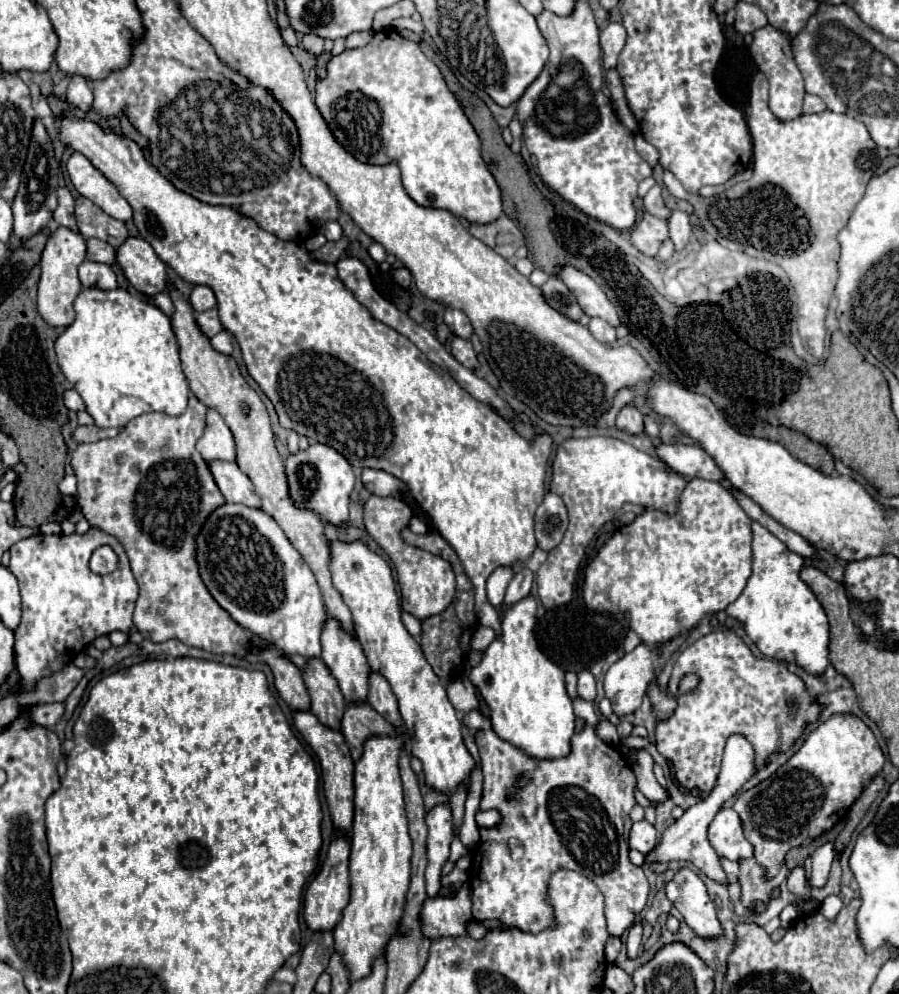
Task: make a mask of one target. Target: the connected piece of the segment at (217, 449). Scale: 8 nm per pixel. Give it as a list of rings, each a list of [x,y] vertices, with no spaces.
[[[215,409],[207,411],[205,433],[197,441],[197,451],[205,461],[211,459],[235,461],[235,443],[231,429],[225,425],[223,417]]]

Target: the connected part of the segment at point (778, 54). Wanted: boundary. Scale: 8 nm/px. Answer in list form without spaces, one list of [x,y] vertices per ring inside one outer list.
[[[765,25],[753,33],[753,43],[749,49],[751,49],[751,55],[753,55],[759,71],[763,71],[769,79],[769,107],[771,107],[773,115],[781,121],[799,117],[805,89],[803,89],[801,71],[797,69],[797,65],[793,61],[789,39],[781,31],[773,29],[771,25]]]

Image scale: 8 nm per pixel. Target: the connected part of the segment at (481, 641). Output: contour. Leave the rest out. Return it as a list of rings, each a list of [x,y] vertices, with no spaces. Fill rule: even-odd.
[[[479,627],[477,633],[473,635],[473,641],[471,641],[471,651],[477,653],[477,651],[485,651],[489,647],[489,643],[493,641],[495,637],[495,631],[491,627]]]

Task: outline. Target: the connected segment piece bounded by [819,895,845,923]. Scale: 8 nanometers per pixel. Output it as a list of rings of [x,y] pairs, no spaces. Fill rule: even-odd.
[[[831,895],[831,897],[827,897],[827,899],[821,903],[821,909],[819,909],[819,911],[821,911],[821,915],[823,915],[827,921],[833,923],[833,921],[839,917],[839,913],[841,913],[843,907],[845,907],[843,901],[841,901],[839,897],[833,897],[833,895]]]

